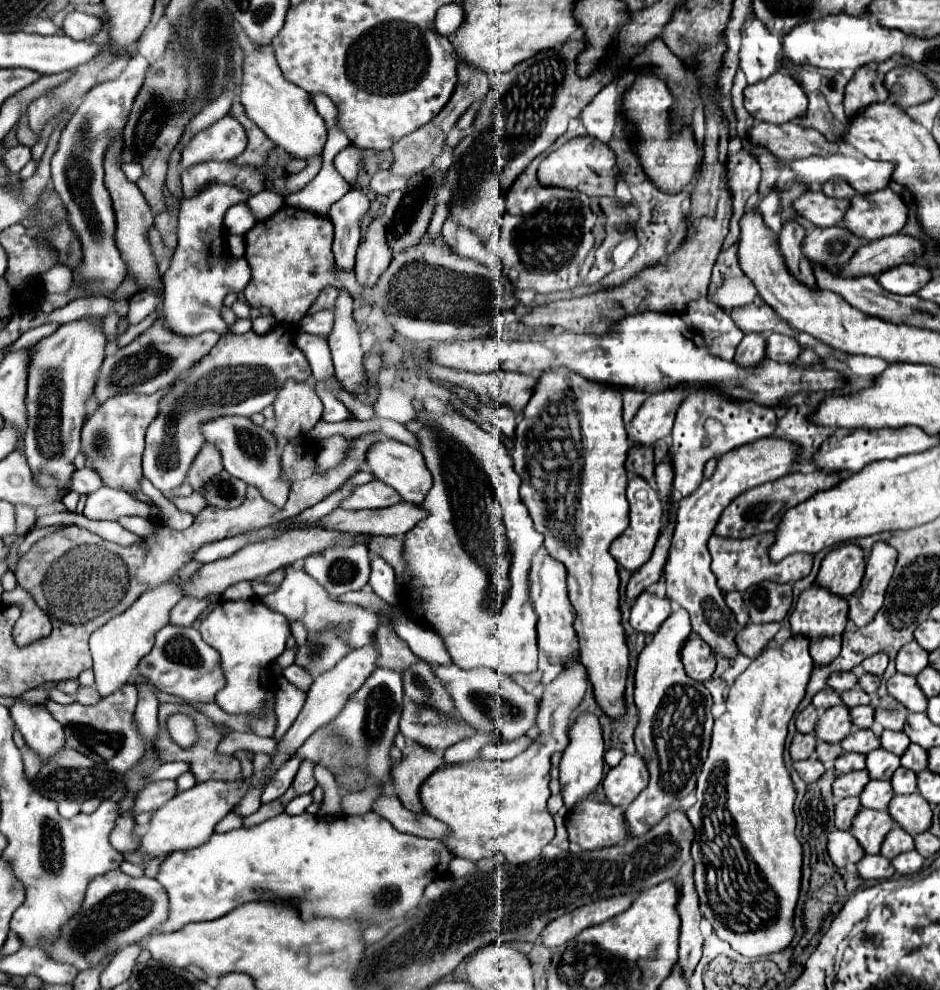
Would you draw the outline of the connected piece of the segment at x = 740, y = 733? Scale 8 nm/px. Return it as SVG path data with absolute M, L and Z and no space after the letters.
M792 634L784 644L782 648L778 650L772 650L772 648L766 648L762 650L762 654L758 658L754 658L750 662L750 666L734 680L734 684L730 686L728 690L728 696L726 696L726 712L714 722L714 732L712 732L712 744L710 744L710 752L708 752L708 758L702 766L702 772L698 776L698 786L696 786L696 804L688 810L688 818L696 830L696 838L694 838L694 844L692 844L692 858L694 858L694 880L696 880L696 892L698 896L714 896L712 904L708 902L702 902L702 912L704 916L712 922L716 934L726 940L736 952L744 954L744 956L762 956L762 954L772 954L772 952L778 952L782 948L786 948L790 942L792 942L792 936L794 936L794 926L792 926L792 920L794 920L794 908L796 908L796 900L798 900L798 894L800 894L800 876L802 876L802 846L800 842L796 840L794 836L794 828L796 828L796 816L794 816L794 798L796 798L796 790L792 786L792 780L790 780L790 774L784 766L784 760L782 760L782 752L784 752L784 742L786 742L786 734L788 734L788 722L790 718L794 716L798 704L802 702L804 694L806 694L806 686L810 682L810 674L812 674L812 668L814 668L814 660L808 652L808 636L802 636L802 634Z

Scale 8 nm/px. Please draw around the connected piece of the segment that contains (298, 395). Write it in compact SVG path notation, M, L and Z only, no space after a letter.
M288 380L288 384L280 390L280 396L274 400L276 426L272 434L278 438L278 442L288 442L310 432L320 418L322 418L322 400L316 396L314 388L310 384L296 384L294 380Z

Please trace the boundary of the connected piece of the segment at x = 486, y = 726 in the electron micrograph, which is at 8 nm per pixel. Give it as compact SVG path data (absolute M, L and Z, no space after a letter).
M432 664L434 674L444 684L446 692L452 696L454 706L464 722L472 724L478 732L494 732L500 730L502 742L510 742L522 734L526 734L528 728L536 724L536 712L538 712L538 698L534 694L524 692L510 676L502 676L488 668L474 668L474 670L462 670L456 664Z

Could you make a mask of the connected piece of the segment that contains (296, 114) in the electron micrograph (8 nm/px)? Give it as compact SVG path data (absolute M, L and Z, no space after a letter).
M272 46L252 48L244 58L244 80L240 84L240 102L244 104L248 118L258 124L270 140L288 152L292 158L308 160L320 156L326 144L326 128L322 116L316 112L310 94L284 80Z

